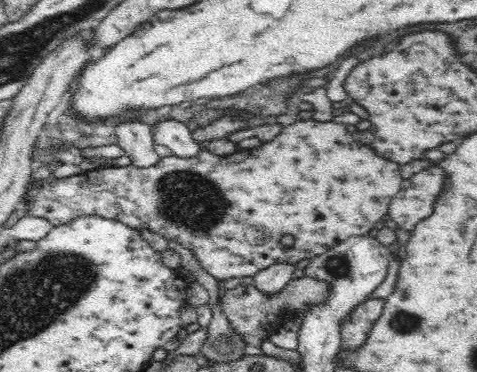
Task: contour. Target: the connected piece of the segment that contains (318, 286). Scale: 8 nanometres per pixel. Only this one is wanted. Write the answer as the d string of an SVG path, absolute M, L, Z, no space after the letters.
M307 275L294 279L286 289L282 289L278 293L266 293L254 284L244 284L232 290L225 289L223 291L223 308L227 318L237 331L239 340L246 346L262 349L262 343L266 339L270 340L276 327L284 327L284 320L297 318L298 313L308 313L312 307L328 303L328 297L332 293L332 284Z

